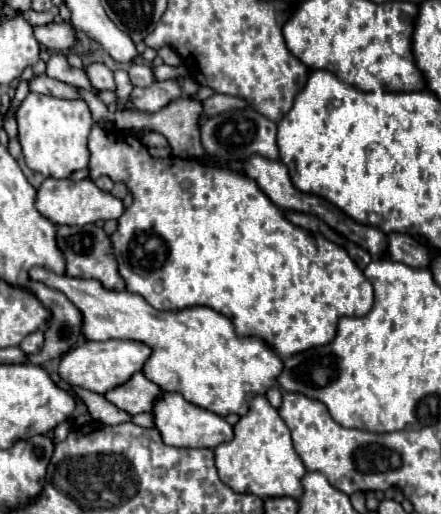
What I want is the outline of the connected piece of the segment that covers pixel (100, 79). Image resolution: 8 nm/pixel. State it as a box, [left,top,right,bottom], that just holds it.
[86,62,116,90]

